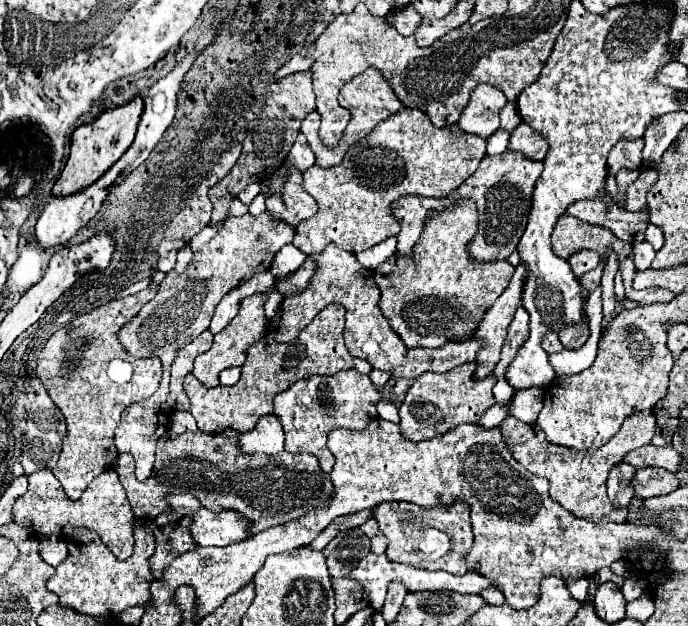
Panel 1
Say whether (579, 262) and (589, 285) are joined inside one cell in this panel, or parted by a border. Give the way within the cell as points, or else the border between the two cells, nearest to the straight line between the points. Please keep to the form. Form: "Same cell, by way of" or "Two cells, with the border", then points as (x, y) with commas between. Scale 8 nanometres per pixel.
Two cells, with the border (579, 278), (588, 271), (596, 270), (602, 261)

